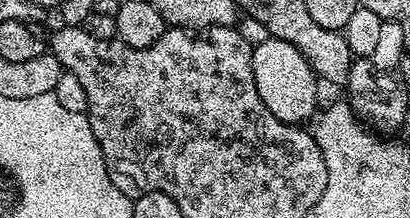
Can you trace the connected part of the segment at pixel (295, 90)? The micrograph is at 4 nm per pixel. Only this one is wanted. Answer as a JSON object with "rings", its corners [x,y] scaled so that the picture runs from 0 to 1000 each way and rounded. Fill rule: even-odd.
{"rings":[[[656,170],[644,197],[629,197],[615,216],[615,321],[620,326],[620,381],[629,399],[629,436],[639,472],[668,532],[705,564],[741,564],[773,514],[771,390],[776,358],[761,326],[761,294],[746,275],[707,197],[698,197],[676,170]]]}

